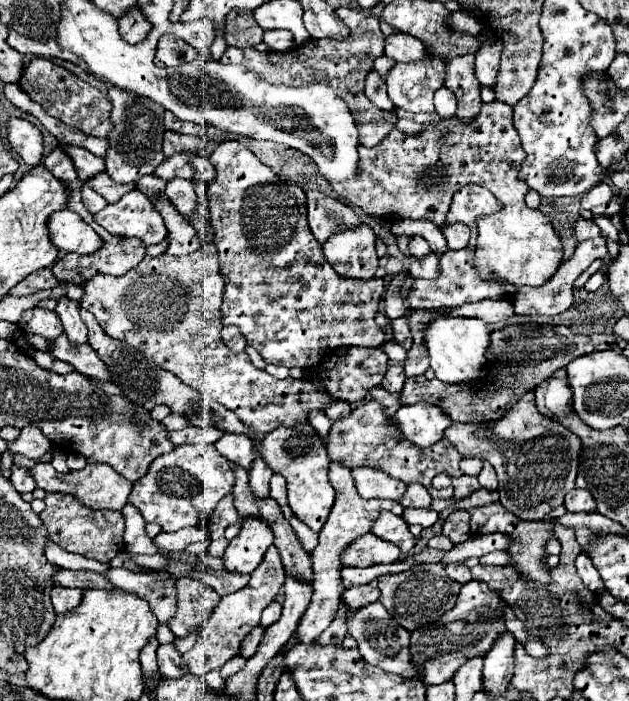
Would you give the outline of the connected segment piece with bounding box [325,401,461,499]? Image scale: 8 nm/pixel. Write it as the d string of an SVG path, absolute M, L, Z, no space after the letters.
M367 401L355 409L351 409L351 413L347 417L335 419L333 427L329 429L329 439L325 439L327 443L327 453L331 461L337 461L349 469L353 467L373 467L379 471L389 473L393 479L399 479L403 483L421 483L427 487L429 495L433 499L451 499L453 497L453 487L447 489L435 489L431 485L433 477L439 473L447 473L451 477L459 477L461 469L459 469L459 461L461 455L455 451L455 447L447 441L439 441L427 449L419 449L415 445L411 445L407 439L403 439L403 435L389 427L389 419L381 413L381 405L375 401Z

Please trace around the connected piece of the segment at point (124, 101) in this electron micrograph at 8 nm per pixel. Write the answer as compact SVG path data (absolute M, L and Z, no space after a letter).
M107 85L107 89L109 89L109 101L113 105L111 121L115 123L115 129L107 137L111 143L111 149L105 157L105 173L117 183L135 183L139 177L153 173L155 167L165 159L161 153L161 141L165 133L165 127L163 127L165 109L161 109L161 105L145 97L119 91L111 85Z

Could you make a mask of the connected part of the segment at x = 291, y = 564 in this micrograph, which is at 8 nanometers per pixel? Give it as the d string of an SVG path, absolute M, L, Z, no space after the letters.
M269 497L269 499L265 499L263 509L267 511L265 521L273 529L273 535L275 535L273 545L279 549L285 571L289 575L299 577L299 579L311 581L313 577L311 577L309 553L301 547L301 543L297 541L297 535L293 535L293 529L289 527L289 521L281 515L281 507L277 507L277 501L273 497Z

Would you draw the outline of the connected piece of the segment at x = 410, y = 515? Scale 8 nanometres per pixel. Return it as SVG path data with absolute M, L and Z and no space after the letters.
M405 509L405 523L413 525L413 523L419 523L421 527L433 527L435 521L437 521L439 513L433 511L433 509Z

